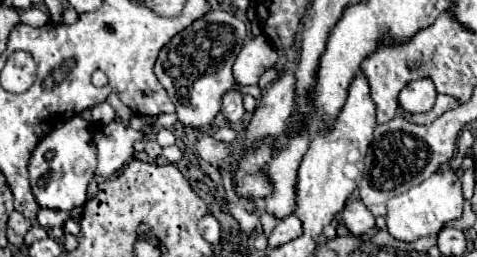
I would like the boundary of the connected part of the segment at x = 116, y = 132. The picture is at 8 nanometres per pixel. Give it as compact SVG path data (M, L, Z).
M115 117L109 125L93 125L93 143L97 145L97 171L95 175L109 177L123 169L133 159L133 143L143 135Z

